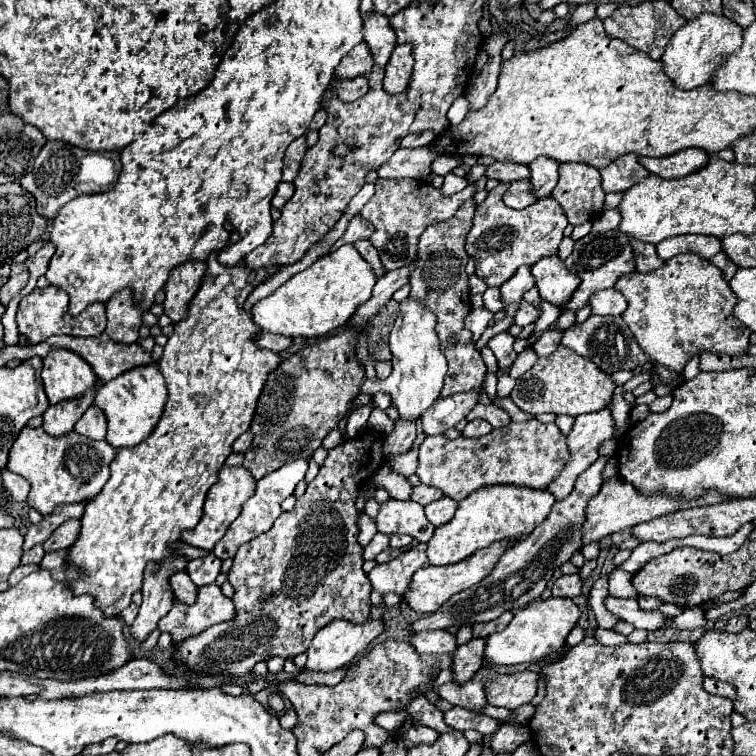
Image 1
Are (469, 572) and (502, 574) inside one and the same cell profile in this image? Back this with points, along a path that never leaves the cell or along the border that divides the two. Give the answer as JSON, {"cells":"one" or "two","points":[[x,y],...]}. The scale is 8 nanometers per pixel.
{"cells":"two","points":[[422,615],[437,612],[448,600],[454,597],[454,594],[463,592],[486,578],[498,563],[500,556],[510,547],[510,544]]}

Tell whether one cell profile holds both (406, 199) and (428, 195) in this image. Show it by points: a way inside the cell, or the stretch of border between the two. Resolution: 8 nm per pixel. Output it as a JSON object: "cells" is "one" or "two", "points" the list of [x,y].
{"cells":"one","points":[[420,199]]}

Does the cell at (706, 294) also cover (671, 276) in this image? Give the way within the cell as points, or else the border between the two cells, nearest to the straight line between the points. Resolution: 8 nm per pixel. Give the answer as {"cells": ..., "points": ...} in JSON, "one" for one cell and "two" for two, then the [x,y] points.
{"cells":"one","points":[[684,297]]}

